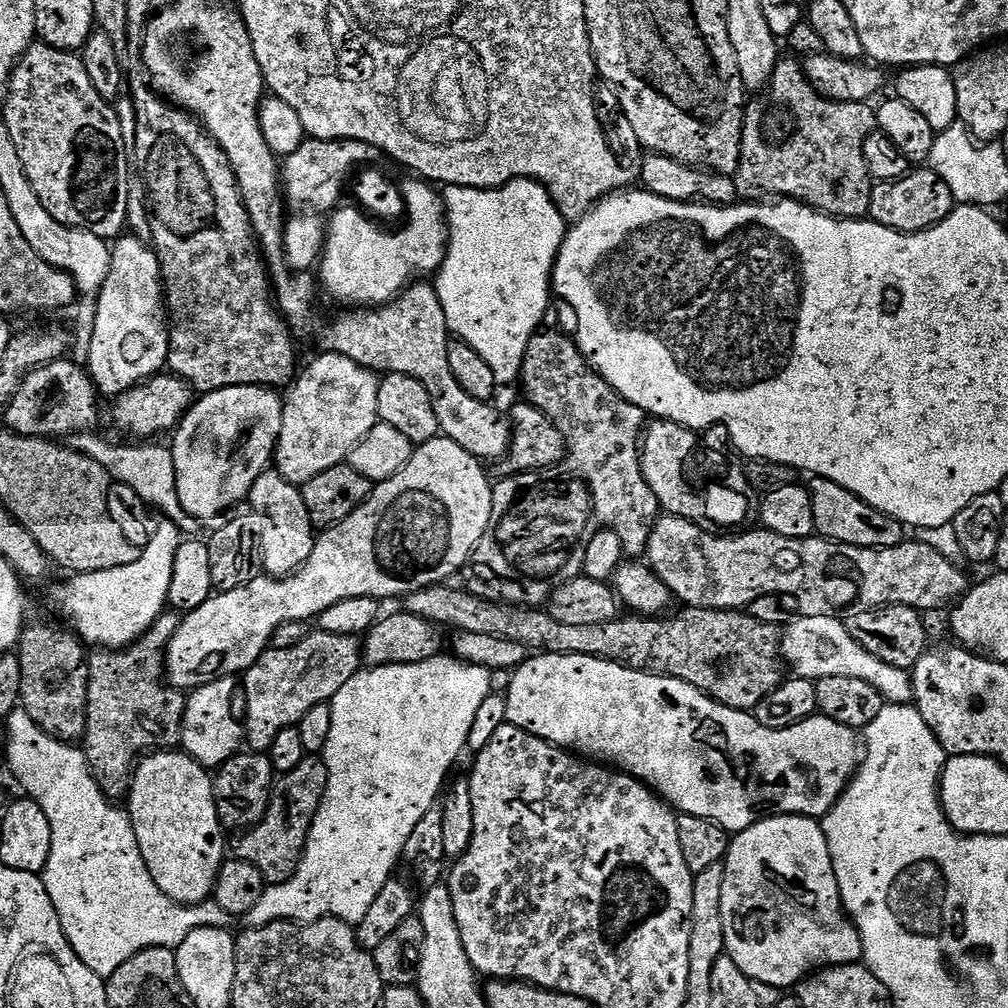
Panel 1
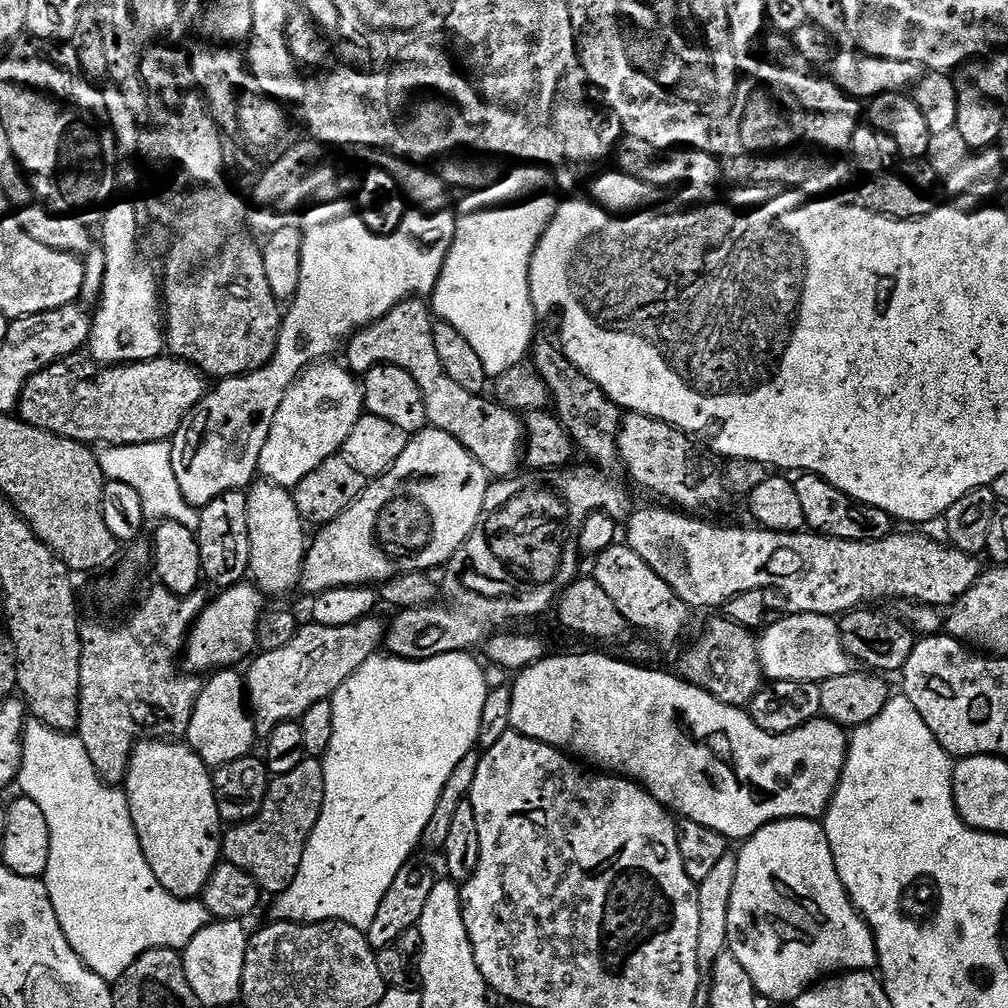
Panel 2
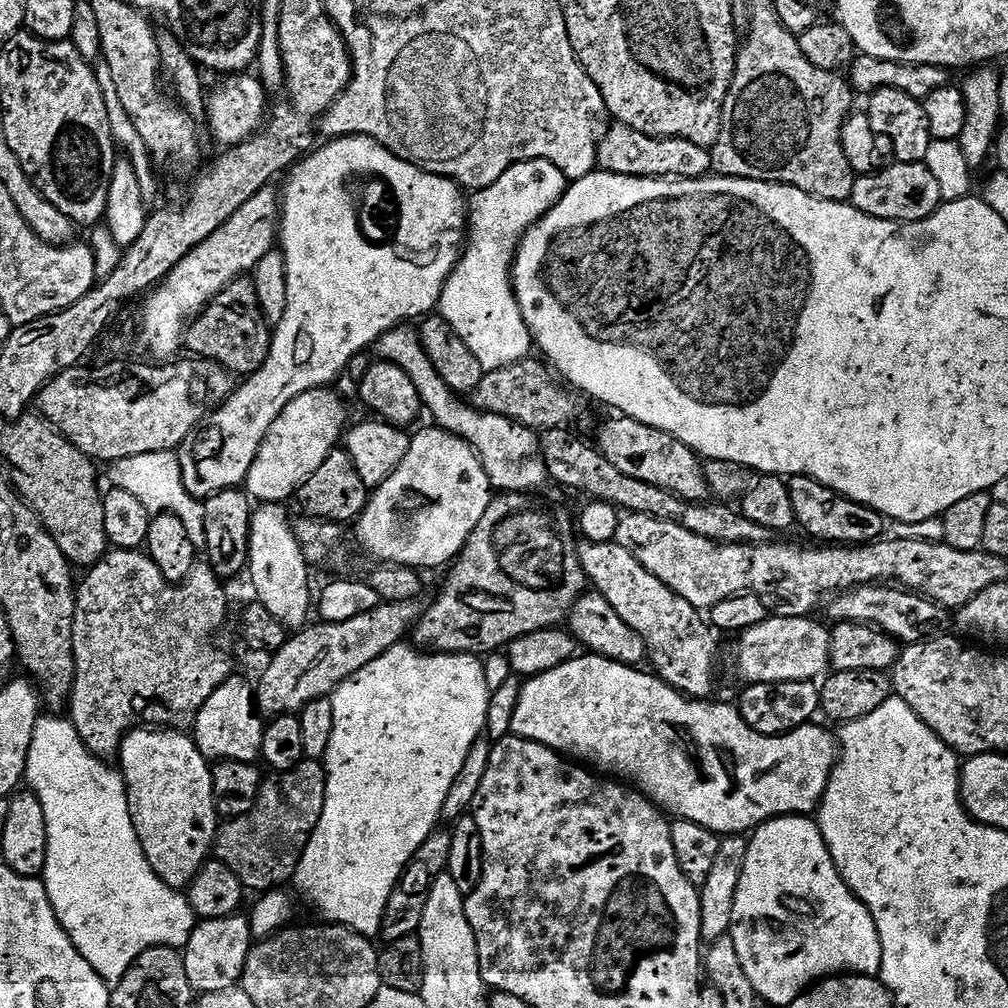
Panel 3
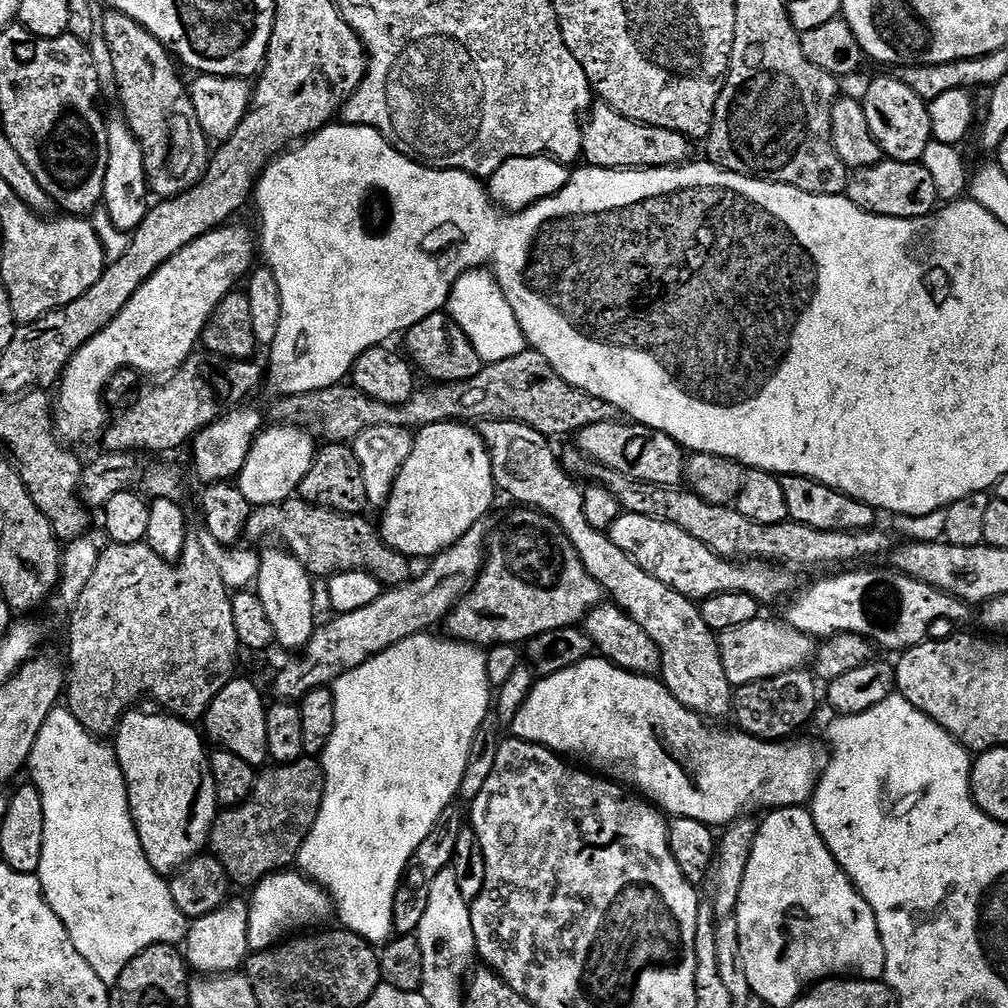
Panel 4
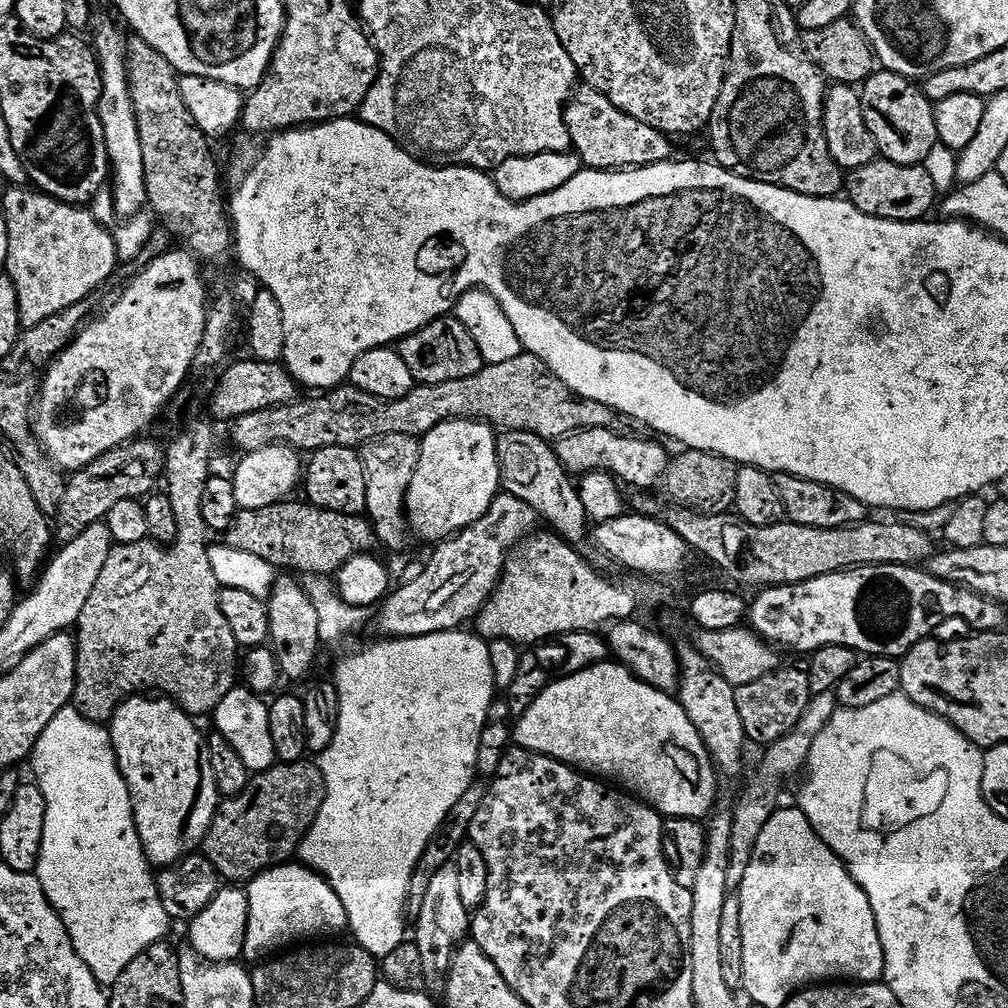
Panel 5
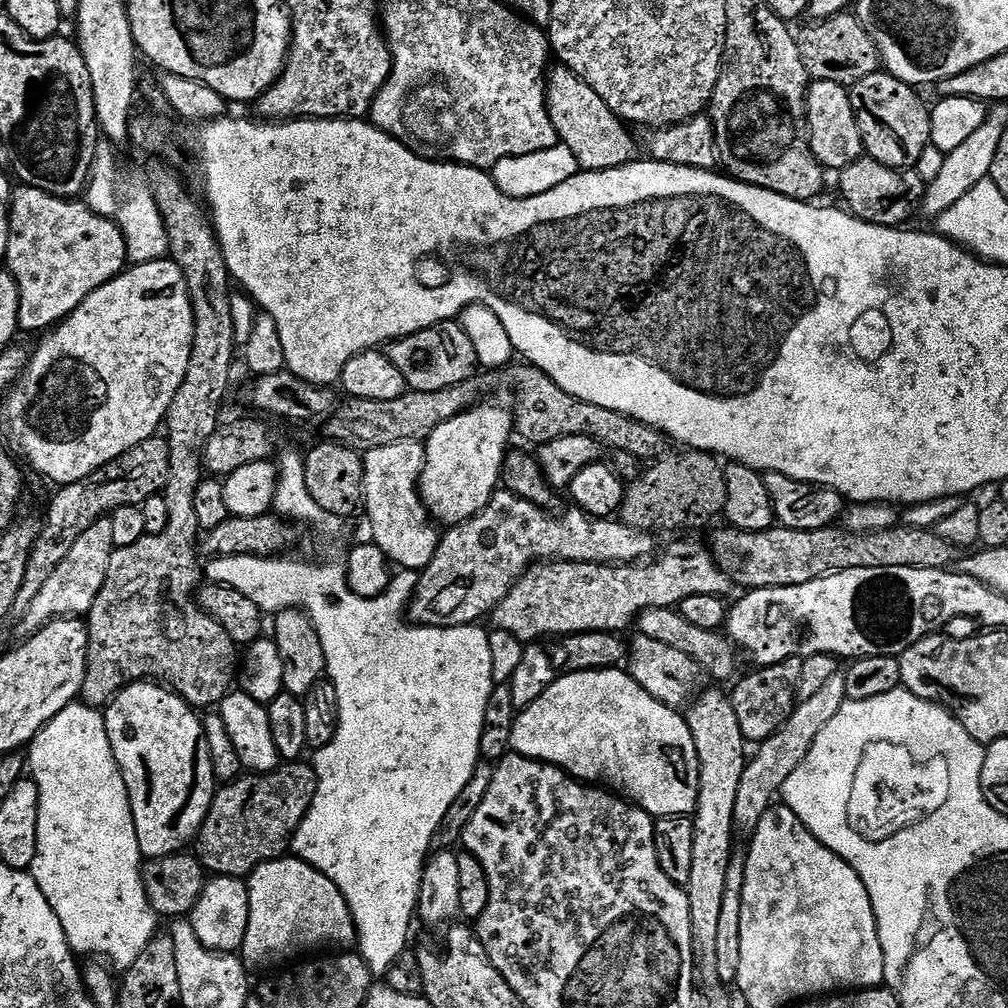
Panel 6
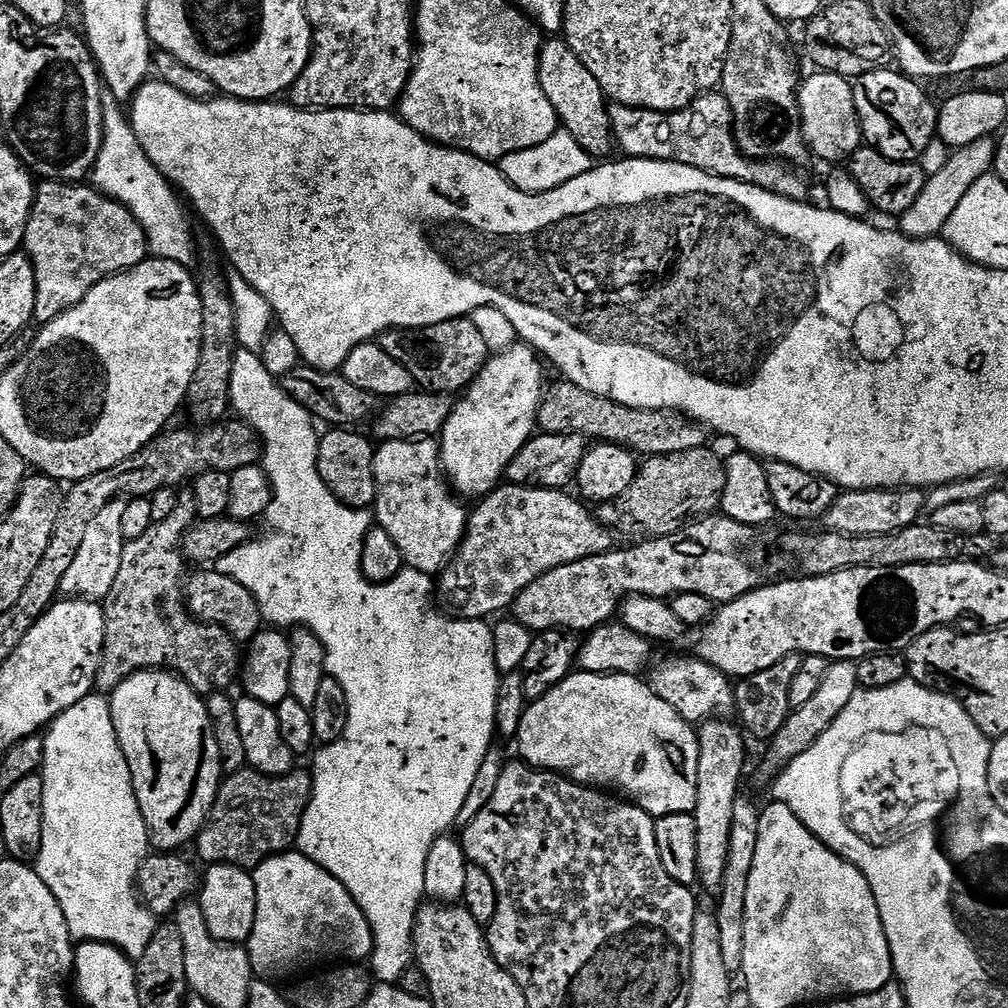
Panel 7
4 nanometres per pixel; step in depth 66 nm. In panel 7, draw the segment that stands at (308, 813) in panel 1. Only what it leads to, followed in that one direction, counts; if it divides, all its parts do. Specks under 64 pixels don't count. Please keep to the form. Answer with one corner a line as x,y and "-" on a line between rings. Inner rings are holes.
236,770
233,776
223,777
220,789
212,803
212,809
205,820
203,828
196,836
194,849
205,860
205,865
233,864
235,868
255,870
264,860
279,856
281,852
289,851
296,843
296,835
300,832
300,823
308,800
312,797
311,771
293,770
286,776
268,776
264,772

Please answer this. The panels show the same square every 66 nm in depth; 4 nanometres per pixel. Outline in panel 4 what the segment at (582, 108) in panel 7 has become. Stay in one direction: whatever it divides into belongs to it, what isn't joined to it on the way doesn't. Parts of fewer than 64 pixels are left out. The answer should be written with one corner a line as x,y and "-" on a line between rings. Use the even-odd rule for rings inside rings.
603,102
593,103
584,124
584,156
594,168
670,168
691,161
693,141
680,132
639,124

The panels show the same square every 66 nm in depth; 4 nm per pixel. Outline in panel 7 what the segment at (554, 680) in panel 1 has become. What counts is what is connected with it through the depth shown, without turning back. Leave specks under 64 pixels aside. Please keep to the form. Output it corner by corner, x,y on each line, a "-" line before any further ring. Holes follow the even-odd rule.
573,671
542,699
533,700
525,707
518,733
523,763
567,776
569,780
597,790
607,789
607,784
616,783
654,818
679,812
695,813
700,749
697,729
682,719
670,702
662,702
662,698
658,698
658,694
642,681
634,676
603,676

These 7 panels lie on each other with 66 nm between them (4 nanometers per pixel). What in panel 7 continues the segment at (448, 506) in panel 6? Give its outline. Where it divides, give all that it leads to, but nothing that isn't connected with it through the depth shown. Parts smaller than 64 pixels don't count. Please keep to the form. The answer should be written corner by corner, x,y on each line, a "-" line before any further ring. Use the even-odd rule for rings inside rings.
523,342
513,343
510,348
489,355
482,371
463,393
464,400
455,401
438,443
442,471
461,497
487,496
505,479
518,450
532,439
546,395
543,367
535,348

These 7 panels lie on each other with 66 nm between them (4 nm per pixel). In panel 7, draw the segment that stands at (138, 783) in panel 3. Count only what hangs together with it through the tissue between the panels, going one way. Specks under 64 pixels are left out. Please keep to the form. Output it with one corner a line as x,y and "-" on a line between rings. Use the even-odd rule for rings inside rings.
167,670
136,672
110,694
112,721
122,754
130,766
134,794
148,827
153,849
175,853
183,844
191,845
208,819
217,790
222,783
222,744
212,729
213,717
205,697
185,680

